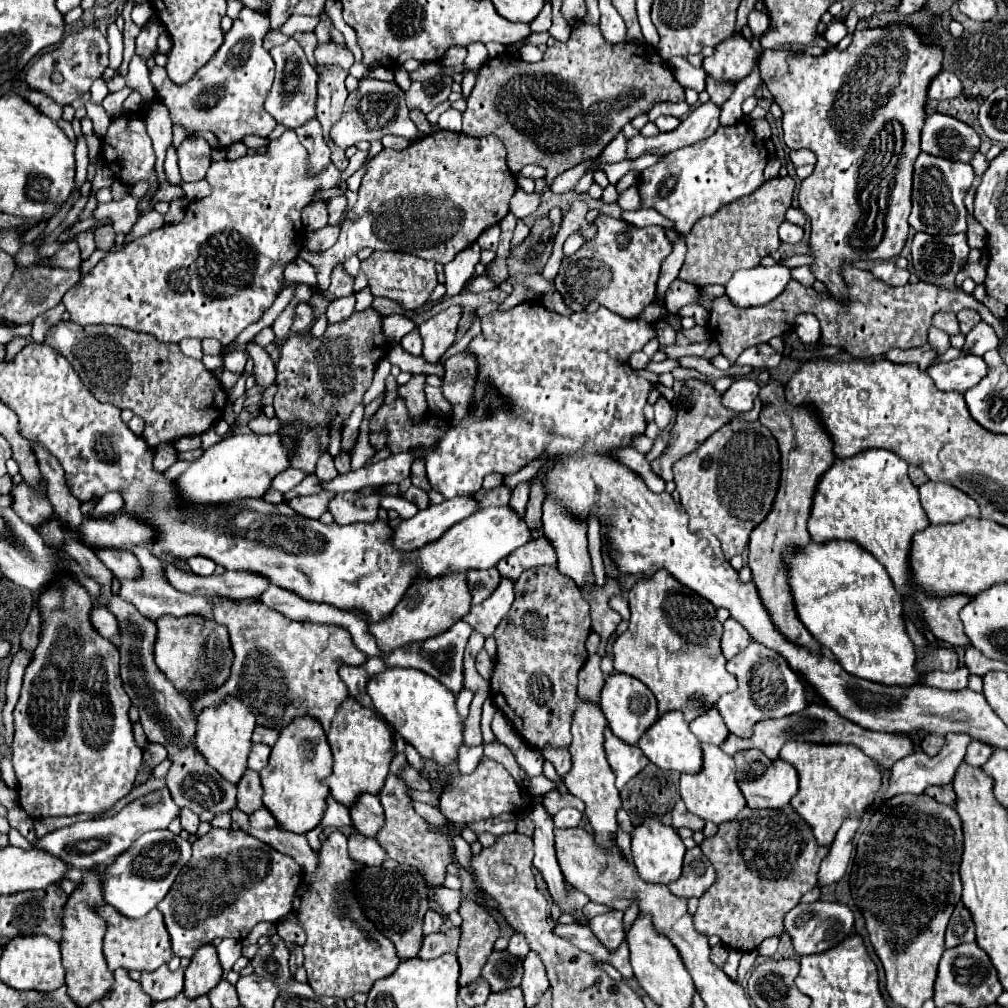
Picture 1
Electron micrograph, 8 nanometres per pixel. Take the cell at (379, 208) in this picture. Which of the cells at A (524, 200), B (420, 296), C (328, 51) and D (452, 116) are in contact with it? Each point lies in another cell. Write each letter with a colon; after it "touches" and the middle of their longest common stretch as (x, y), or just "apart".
A: touches (510, 200)
B: touches (406, 253)
C: apart
D: touches (450, 130)

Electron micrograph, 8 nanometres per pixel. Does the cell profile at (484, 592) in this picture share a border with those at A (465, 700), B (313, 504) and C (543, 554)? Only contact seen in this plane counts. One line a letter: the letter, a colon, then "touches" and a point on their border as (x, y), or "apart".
A: apart
B: apart
C: touches (498, 572)

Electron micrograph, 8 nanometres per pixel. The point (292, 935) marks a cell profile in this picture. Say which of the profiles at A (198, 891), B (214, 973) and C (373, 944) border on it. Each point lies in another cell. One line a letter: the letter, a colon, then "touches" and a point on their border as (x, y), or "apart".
A: touches (284, 916)
B: apart
C: touches (301, 928)

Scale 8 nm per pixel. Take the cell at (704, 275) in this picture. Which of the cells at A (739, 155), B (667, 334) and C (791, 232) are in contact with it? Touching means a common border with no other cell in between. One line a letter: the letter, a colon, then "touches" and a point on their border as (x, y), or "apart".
A: touches (724, 206)
B: apart
C: touches (778, 232)

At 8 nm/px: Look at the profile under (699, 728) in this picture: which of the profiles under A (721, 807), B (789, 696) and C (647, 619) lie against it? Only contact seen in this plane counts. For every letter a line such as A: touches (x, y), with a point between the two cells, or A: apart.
A: touches (711, 744)
B: touches (722, 719)
C: touches (702, 714)

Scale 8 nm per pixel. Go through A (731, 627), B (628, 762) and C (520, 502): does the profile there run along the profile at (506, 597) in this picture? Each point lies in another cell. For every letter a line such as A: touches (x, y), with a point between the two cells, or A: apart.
A: apart
B: apart
C: apart

